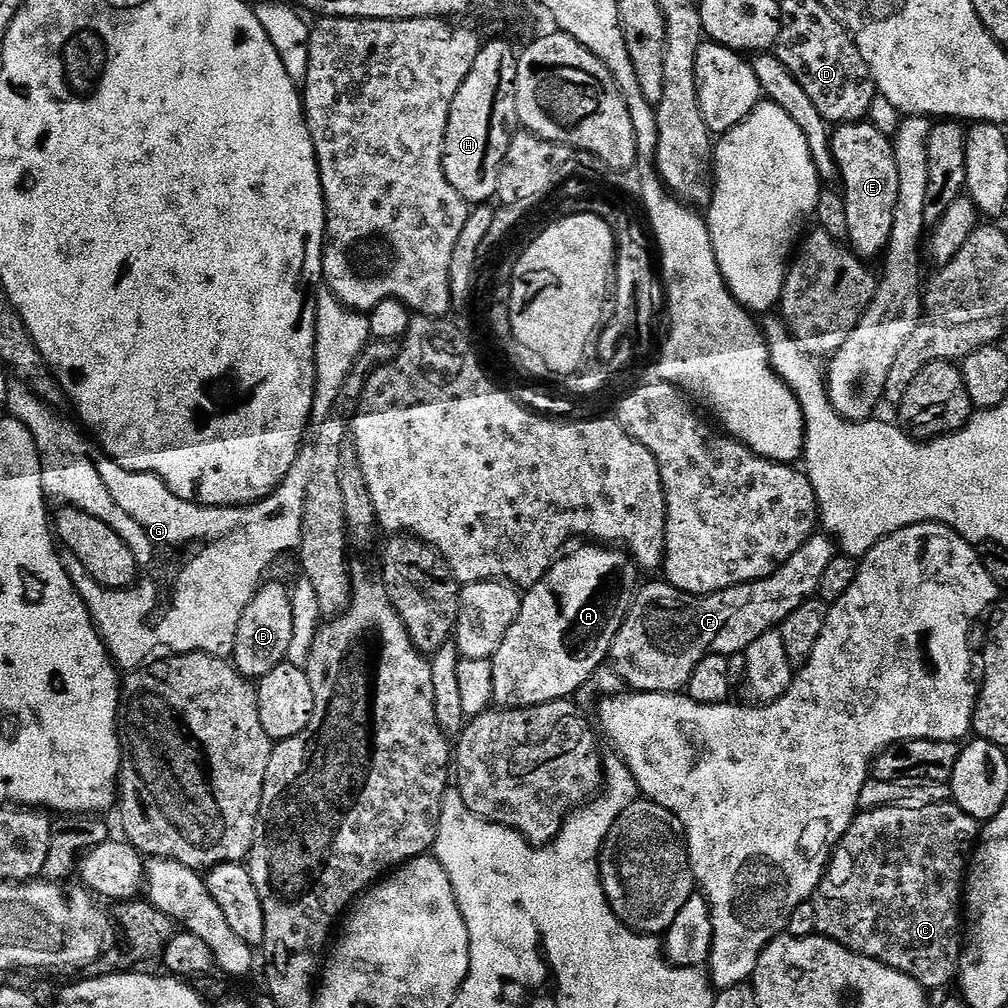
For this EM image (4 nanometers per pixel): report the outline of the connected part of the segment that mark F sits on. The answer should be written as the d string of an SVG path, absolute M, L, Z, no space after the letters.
M814 534L777 572L708 596L691 596L667 582L641 583L613 635L611 671L629 689L638 692L679 693L702 658L731 658L743 653L763 632L773 631L798 606L813 599L820 591L826 566L837 554L831 536Z

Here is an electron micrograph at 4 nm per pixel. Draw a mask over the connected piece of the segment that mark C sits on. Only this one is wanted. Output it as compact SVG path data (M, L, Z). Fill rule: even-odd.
M921 804L919 806L893 806L891 808L870 808L861 811L846 830L846 834L836 845L832 859L828 861L828 870L822 882L816 887L816 895L812 897L816 915L816 932L838 942L852 952L862 954L866 958L874 958L910 978L914 978L925 990L944 988L957 979L960 971L960 954L962 951L962 893L966 887L966 869L970 864L970 853L978 840L978 821L966 814L955 804Z

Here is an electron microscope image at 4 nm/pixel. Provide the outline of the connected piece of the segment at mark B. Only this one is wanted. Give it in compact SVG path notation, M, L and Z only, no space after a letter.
M261 583L251 602L246 606L238 626L236 637L232 642L230 653L231 663L237 672L248 677L253 682L258 682L274 666L285 663L290 650L291 635L294 633L294 616L291 614L292 599L287 587L280 584Z

